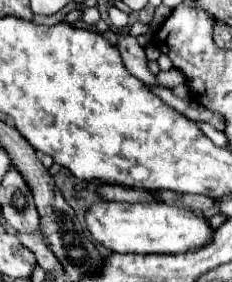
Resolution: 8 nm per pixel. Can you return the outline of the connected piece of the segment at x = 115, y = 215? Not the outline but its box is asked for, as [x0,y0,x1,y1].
[85,202,211,254]

